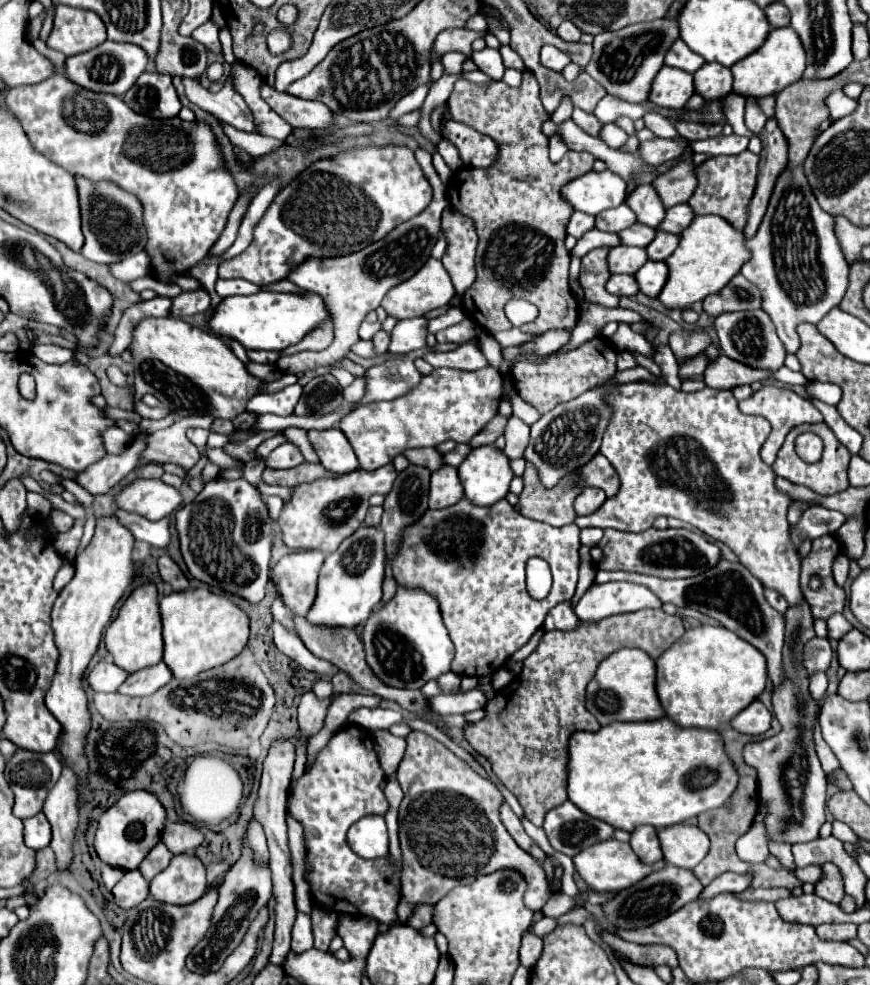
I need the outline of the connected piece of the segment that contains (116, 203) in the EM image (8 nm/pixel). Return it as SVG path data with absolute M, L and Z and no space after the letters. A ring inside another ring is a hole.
M77 178L77 186L79 186L81 222L85 234L85 246L81 254L99 264L113 264L141 252L147 242L141 202L133 194L121 190L119 186L113 186L111 182L97 182L93 186L85 178Z

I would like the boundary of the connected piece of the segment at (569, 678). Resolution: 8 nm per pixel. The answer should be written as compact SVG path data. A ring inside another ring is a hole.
M645 608L629 614L615 614L611 618L603 618L601 622L577 622L573 630L549 630L537 650L525 658L521 674L511 680L505 688L497 690L493 700L485 704L485 718L479 722L465 724L465 740L473 746L473 750L485 756L495 772L495 776L503 782L503 786L515 794L519 804L523 806L525 818L535 826L543 824L545 814L563 804L567 800L567 740L575 730L597 730L599 722L585 708L585 686L593 678L599 662L615 650L621 648L641 648L653 660L663 654L673 642L677 642L685 634L685 626L681 618L663 612L661 608Z

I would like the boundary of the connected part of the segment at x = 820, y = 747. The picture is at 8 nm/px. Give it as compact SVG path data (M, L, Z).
M817 718L817 726L815 726L815 730L813 730L813 740L815 740L815 746L817 746L817 756L819 756L819 762L821 762L823 770L825 770L827 774L831 774L833 770L837 770L837 768L839 768L839 762L837 762L837 758L835 758L833 750L829 750L829 746L825 744L825 740L823 740L823 736L821 736L819 718Z

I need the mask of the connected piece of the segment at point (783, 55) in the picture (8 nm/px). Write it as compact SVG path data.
M775 28L769 32L769 38L765 40L765 46L757 50L757 54L749 54L745 62L737 62L737 66L731 66L733 72L733 92L741 96L769 96L777 94L783 88L795 84L805 70L805 50L801 46L801 40L793 28Z

